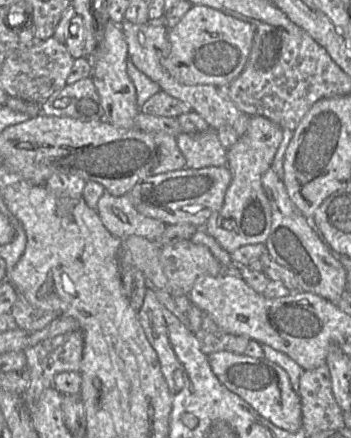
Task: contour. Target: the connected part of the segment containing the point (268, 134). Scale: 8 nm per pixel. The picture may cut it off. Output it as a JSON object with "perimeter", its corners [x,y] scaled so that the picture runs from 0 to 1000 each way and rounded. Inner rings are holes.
{"perimeter":[[[715,265],[695,308],[647,345],[647,379],[658,393],[658,418],[644,436],[632,473],[613,482],[575,518],[624,559],[652,578],[707,557],[755,557],[775,514],[769,459],[746,422],[746,402],[775,379],[781,356],[806,317],[806,292],[752,265]]]}

